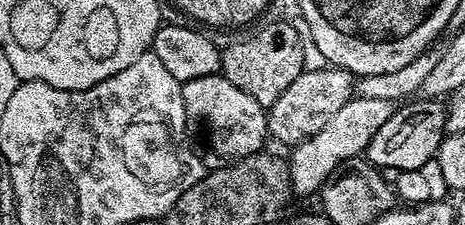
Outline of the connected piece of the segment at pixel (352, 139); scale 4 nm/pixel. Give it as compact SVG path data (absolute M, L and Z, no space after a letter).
M357 95L343 105L330 119L319 133L310 135L292 148L293 156L288 156L289 176L293 186L294 196L316 196L321 187L327 181L336 167L340 167L350 161L356 160L360 153L368 152L371 137L387 125L387 121L393 116L395 104L391 101L379 101L377 97L363 97Z

